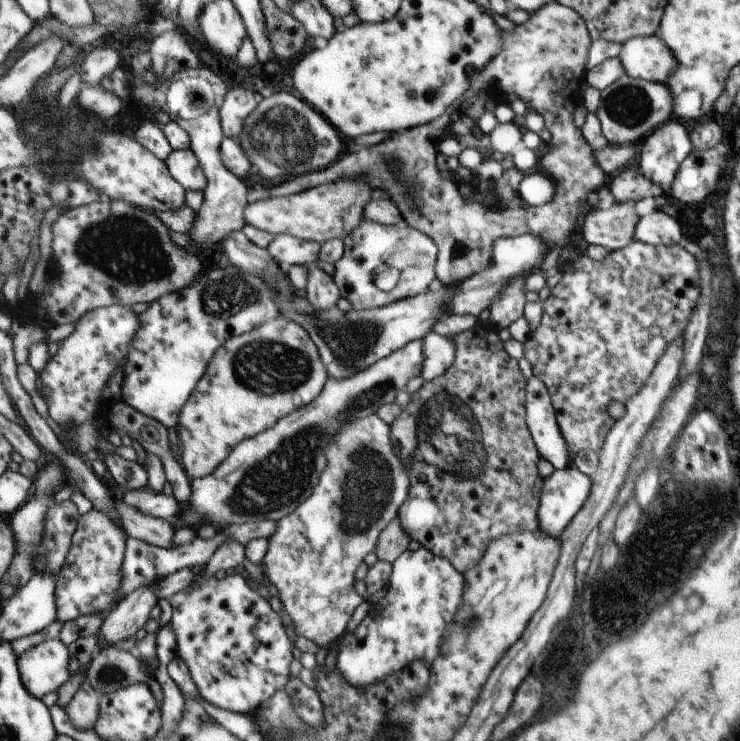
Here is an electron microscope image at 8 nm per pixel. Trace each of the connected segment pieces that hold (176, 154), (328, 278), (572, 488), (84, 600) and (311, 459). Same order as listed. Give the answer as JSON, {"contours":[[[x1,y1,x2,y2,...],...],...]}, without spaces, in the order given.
{"contours":[[[191,149,174,151,166,161,176,180,187,190,200,190,205,194,209,185,209,178,204,165,198,155]],[[316,263,309,265,308,296,309,303,317,311,327,311,336,307,341,298,333,276,317,268]],[[574,468,554,469,543,479,539,498,539,530,558,539,591,494,590,478]],[[94,508,81,517,67,564,59,574,57,593,61,622,70,622,86,614,104,613,108,616,122,602,119,590,125,575,128,541,126,530,105,512]],[[422,339,408,343,355,375,340,380,328,379,322,394,307,407,286,416,280,424,256,438,246,440,210,476,194,478,192,494,181,504,177,524,198,528,205,523,220,524,222,529,233,525,281,521,304,504,319,476,327,466,325,451,334,436,348,420,376,414,385,404,394,402,406,383,421,373]]]}

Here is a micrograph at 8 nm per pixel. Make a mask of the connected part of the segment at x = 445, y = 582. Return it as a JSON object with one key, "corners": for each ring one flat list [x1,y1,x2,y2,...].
{"corners":[[420,547,416,551,404,551,393,563,391,577,387,582,386,594,382,596,382,599,373,603,370,606,369,613,366,615,364,620,360,623,360,625,355,629,352,634,348,634,345,636,344,640,340,643,340,653,338,654,336,668,345,676,345,679,356,685,357,687,367,687,379,680,382,680,386,675,390,675,393,672,401,671,404,667,407,667,410,663,414,663,419,661,420,659,424,659,429,666,429,669,433,670,433,660,439,655,439,646,445,637,445,628,449,627,449,624,452,622,452,619,455,619,455,612,459,611,459,604,462,600,463,592,466,588,466,581,464,580,464,575,459,571,459,569,455,568,455,565,451,563,447,558,436,556,431,550]]}

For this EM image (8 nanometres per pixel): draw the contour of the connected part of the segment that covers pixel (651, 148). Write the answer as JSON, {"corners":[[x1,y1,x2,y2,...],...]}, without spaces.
{"corners":[[671,118,657,126,640,146,640,172,667,190,674,182,683,160,694,150,684,124]]}

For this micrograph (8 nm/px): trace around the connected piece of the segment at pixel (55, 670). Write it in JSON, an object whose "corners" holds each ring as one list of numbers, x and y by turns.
{"corners":[[61,639,36,645,19,658,24,684,39,699,60,690,70,678,72,652]]}

